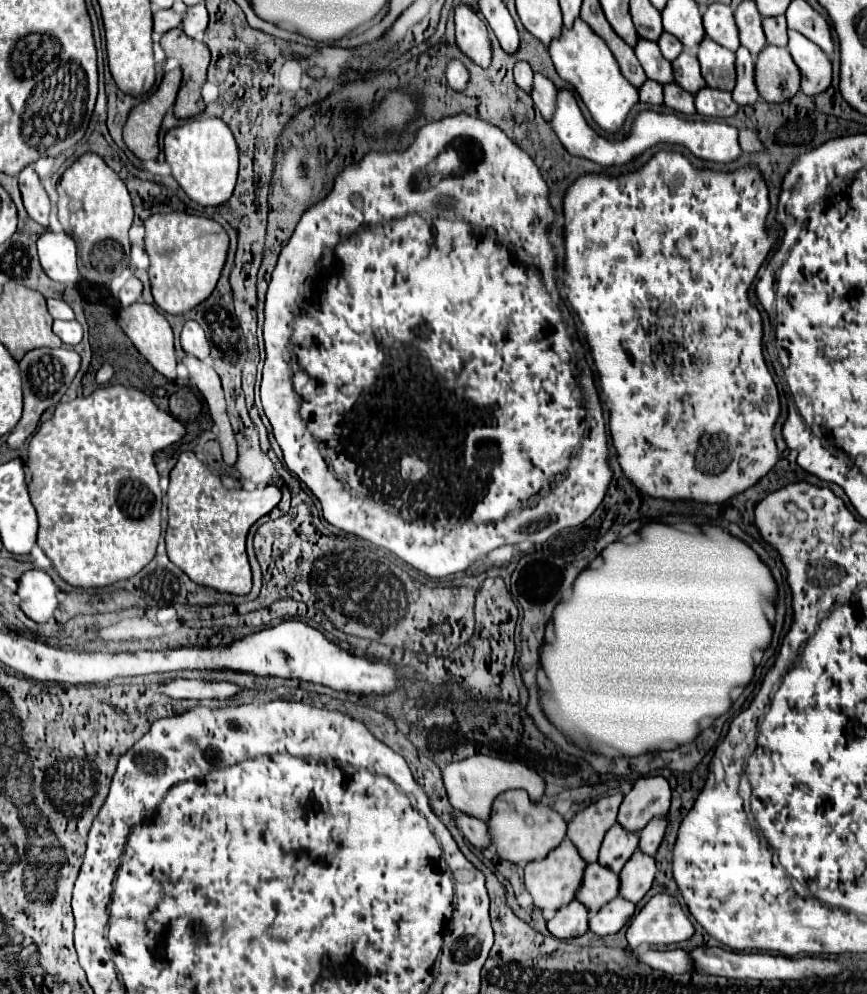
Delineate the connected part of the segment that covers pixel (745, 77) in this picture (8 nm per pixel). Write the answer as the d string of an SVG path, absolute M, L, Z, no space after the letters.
M739 47L735 55L737 55L737 85L733 91L733 99L739 105L753 105L759 99L759 91L755 85L755 59L745 47Z

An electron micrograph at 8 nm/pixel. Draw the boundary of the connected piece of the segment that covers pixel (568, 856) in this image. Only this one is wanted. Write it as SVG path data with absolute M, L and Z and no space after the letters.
M565 839L557 849L553 849L547 857L539 861L531 861L525 865L525 885L533 895L535 907L539 909L559 909L575 899L577 889L581 887L581 877L585 873L585 861L579 857L577 847Z

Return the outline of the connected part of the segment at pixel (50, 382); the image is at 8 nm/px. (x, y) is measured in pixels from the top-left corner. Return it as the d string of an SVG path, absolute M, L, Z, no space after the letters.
M59 347L59 349L33 349L29 351L21 361L19 361L19 367L21 367L21 375L23 375L23 395L25 395L25 407L23 407L23 417L21 421L17 423L17 427L9 433L9 439L7 439L7 445L11 451L21 451L25 441L35 433L37 429L37 423L43 415L45 409L53 407L59 403L59 399L65 395L65 391L69 389L71 381L75 379L79 367L81 367L81 357L77 351L73 349L65 349L65 347Z

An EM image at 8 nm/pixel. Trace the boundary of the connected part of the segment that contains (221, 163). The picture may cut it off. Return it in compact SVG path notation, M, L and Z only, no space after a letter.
M195 119L181 127L169 129L165 135L163 151L167 163L173 169L175 181L189 195L189 199L203 207L217 207L229 201L237 181L239 157L235 137L221 119Z

